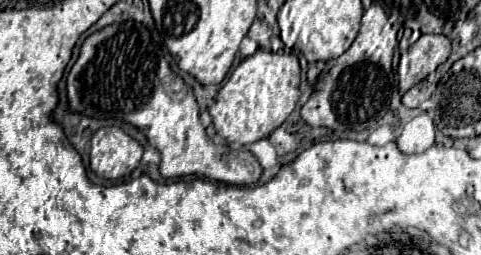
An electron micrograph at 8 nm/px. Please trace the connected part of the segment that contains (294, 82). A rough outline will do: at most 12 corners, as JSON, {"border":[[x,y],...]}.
{"border":[[289,49],[257,50],[209,106],[217,134],[267,138],[301,96]]}

